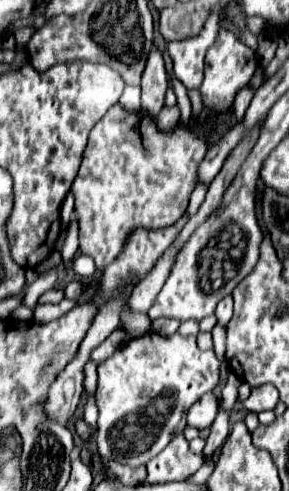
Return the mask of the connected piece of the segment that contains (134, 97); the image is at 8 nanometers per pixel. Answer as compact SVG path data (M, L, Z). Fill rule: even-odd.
M126 85L124 89L124 95L120 97L120 103L124 109L132 109L132 111L138 111L141 109L141 88L140 85Z

